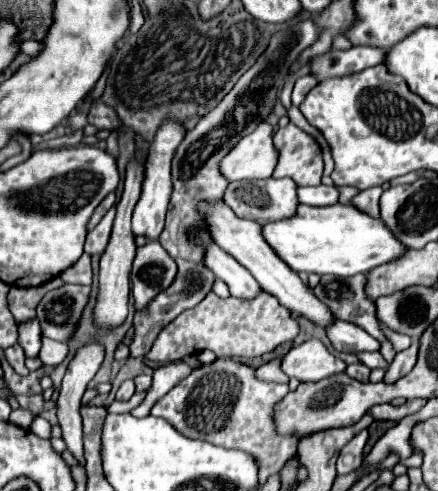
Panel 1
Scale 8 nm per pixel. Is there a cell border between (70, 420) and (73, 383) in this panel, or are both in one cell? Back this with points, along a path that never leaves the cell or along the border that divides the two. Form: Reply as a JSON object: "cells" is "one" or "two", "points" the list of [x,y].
{"cells":"one","points":[[64,402]]}

